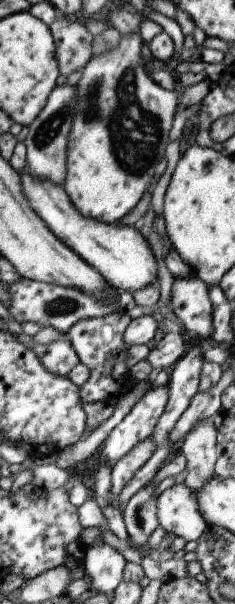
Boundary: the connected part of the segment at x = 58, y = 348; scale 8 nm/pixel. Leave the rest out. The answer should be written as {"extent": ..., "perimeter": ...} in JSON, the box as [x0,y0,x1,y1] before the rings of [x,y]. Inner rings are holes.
{"extent":[17,333,80,377],"perimeter":[[[24,333],[17,336],[17,339],[25,347],[32,349],[36,353],[36,357],[42,361],[42,365],[48,371],[52,371],[54,375],[67,377],[68,373],[80,362],[78,353],[74,351],[74,347],[67,337],[46,345],[34,343],[32,338]]]}

